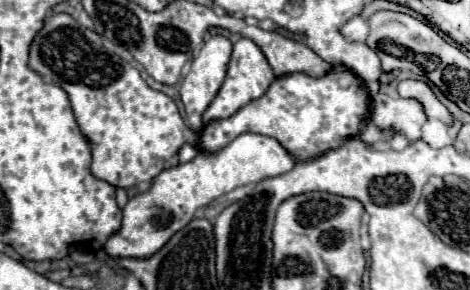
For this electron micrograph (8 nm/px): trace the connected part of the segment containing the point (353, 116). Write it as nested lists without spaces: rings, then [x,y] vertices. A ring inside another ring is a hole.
[[[333,66],[321,78],[313,78],[305,72],[293,72],[275,78],[259,100],[251,100],[233,116],[205,124],[199,132],[199,150],[219,152],[239,134],[257,132],[279,140],[297,162],[309,162],[329,150],[341,148],[341,144],[357,136],[369,116],[371,98],[365,82],[349,68]]]

